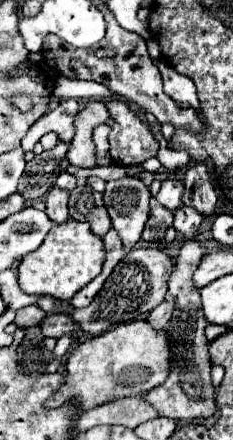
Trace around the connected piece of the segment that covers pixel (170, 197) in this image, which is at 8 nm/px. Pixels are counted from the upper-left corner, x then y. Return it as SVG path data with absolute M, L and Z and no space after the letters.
M163 181L161 191L157 193L157 201L167 207L169 211L175 211L181 207L181 197L183 197L183 183L181 181Z

